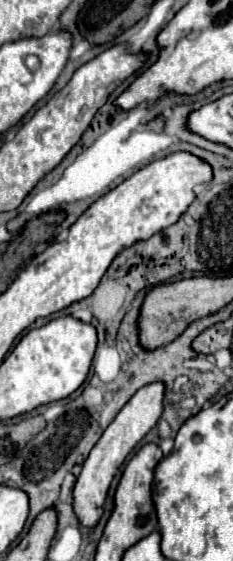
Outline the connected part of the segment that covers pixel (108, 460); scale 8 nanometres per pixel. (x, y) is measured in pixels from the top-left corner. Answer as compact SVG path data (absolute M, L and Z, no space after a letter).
M154 381L150 385L144 385L140 391L136 391L136 395L124 405L124 409L116 415L116 419L104 431L104 435L100 437L96 447L90 451L90 455L84 463L84 469L78 477L78 483L74 487L74 513L80 521L80 525L88 527L90 531L98 525L98 521L104 513L102 505L106 501L110 483L112 483L114 475L118 473L120 465L126 461L130 451L144 439L144 435L158 423L158 419L164 411L164 389L166 387L162 381Z

